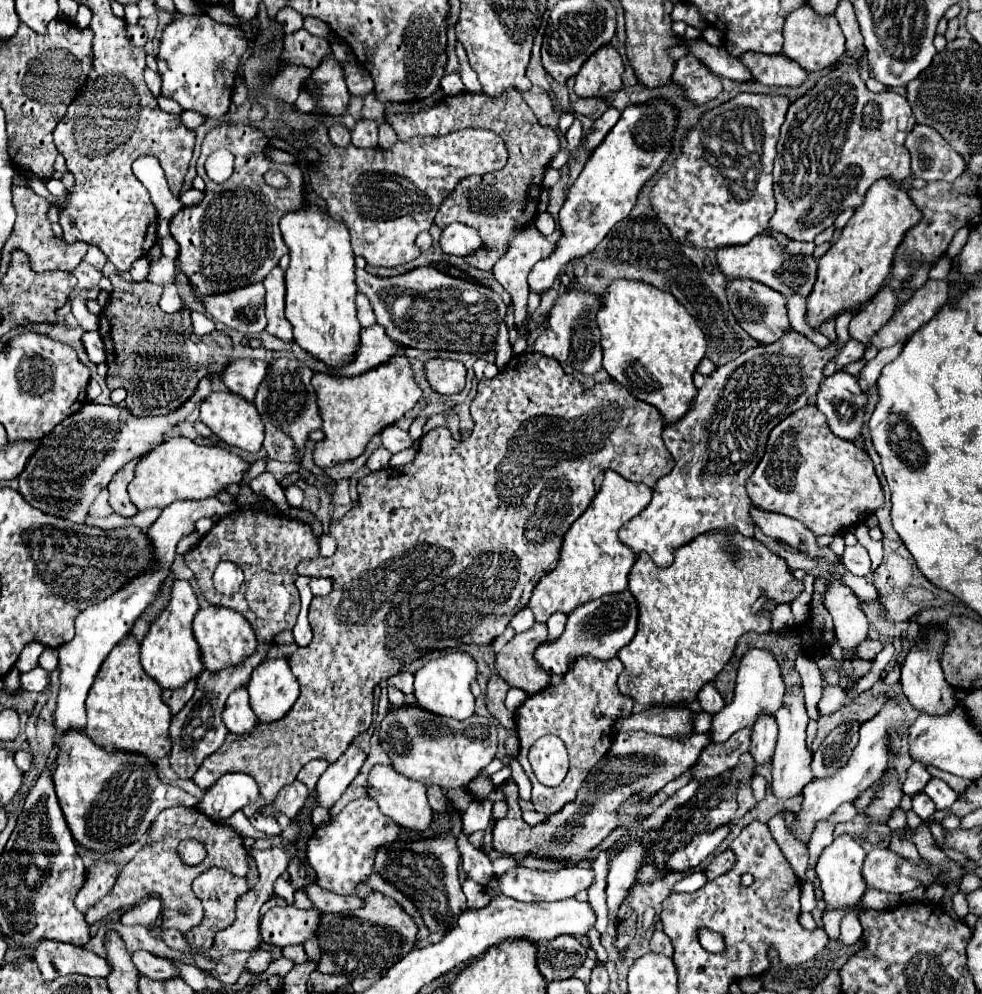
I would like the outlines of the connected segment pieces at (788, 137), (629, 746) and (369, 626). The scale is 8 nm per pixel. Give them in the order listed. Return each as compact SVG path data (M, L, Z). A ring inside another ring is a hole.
M843 55L839 65L825 73L819 83L805 97L797 99L787 111L773 169L777 211L769 219L769 229L785 235L787 239L813 241L821 231L831 227L837 215L847 207L857 209L863 203L867 189L877 179L889 179L897 187L911 179L909 153L905 149L905 137L915 127L911 107L905 97L893 91L871 93L861 81L857 67L857 61L849 61L849 57Z
M645 731L617 733L611 751L591 769L585 785L577 793L575 803L565 805L559 813L549 815L549 819L539 825L527 825L523 821L519 809L518 787L513 780L505 781L503 791L507 793L509 809L507 815L493 827L493 849L507 851L509 855L529 851L539 853L541 857L555 859L585 855L595 849L619 825L619 809L629 797L637 793L649 793L649 797L655 795L669 781L681 777L689 767L693 767L707 745L709 735L705 733L693 733L687 739L661 737Z
M525 351L521 355L515 355L505 365L505 369L499 371L493 379L481 379L477 385L477 395L471 401L471 417L475 421L475 427L465 441L455 441L445 427L437 427L437 429L433 429L421 437L421 449L411 463L407 463L403 467L385 467L381 471L369 473L367 477L363 477L359 481L357 505L343 519L339 519L339 521L331 519L331 523L329 523L329 535L337 541L335 555L329 559L315 557L311 561L299 563L299 567L297 567L299 575L327 577L333 581L333 589L327 597L313 597L313 601L311 601L309 625L313 629L313 641L307 647L299 647L289 659L291 671L301 685L299 699L295 701L291 711L281 721L257 723L249 735L229 733L225 739L225 745L221 745L221 749L217 753L213 753L213 757L207 757L201 763L201 769L197 769L197 773L193 775L191 781L197 787L209 789L215 783L215 779L219 779L225 773L233 773L233 771L241 771L241 773L255 777L255 781L259 785L261 801L247 805L243 809L245 817L251 819L255 813L261 811L261 805L275 801L277 793L285 785L295 781L297 773L301 771L301 767L305 763L309 763L313 759L325 759L327 763L337 761L345 753L345 749L351 745L351 741L355 741L363 731L369 729L371 715L373 715L373 687L377 687L389 675L395 675L399 671L399 665L409 665L429 651L453 649L453 647L463 645L463 643L475 643L479 647L489 645L499 635L503 635L511 617L517 611L521 611L523 607L527 607L537 581L545 573L551 573L557 567L559 549L561 549L565 531L569 529L569 525L573 525L573 521L581 515L581 511L591 503L593 479L601 471L611 469L611 471L619 473L621 477L625 477L627 481L643 483L643 485L653 489L657 479L667 475L675 465L671 453L665 449L665 445L661 441L663 419L655 407L651 407L643 401L637 401L633 395L629 395L629 391L623 385L619 385L613 379L609 379L605 383L595 383L593 389L585 389L573 375L567 375L555 359L539 355L539 353L527 353Z

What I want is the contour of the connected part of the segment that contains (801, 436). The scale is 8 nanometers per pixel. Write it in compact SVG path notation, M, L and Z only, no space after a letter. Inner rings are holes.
M815 405L795 411L771 431L765 457L747 481L747 495L753 507L793 517L815 535L843 533L883 503L871 457L861 445L835 437Z

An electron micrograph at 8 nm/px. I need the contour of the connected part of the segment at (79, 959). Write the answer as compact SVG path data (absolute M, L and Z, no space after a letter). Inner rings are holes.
M49 939L39 941L39 945L33 949L33 961L39 965L45 977L55 971L59 975L81 973L89 977L107 977L107 973L111 973L111 965L105 957L99 957L83 947Z

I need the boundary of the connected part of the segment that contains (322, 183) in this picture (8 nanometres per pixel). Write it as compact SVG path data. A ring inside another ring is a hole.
M319 125L319 129L307 137L321 159L311 163L311 187L317 195L327 201L329 215L341 223L351 233L351 247L355 257L363 257L367 265L375 267L397 267L405 265L419 257L419 247L415 239L421 231L427 231L433 225L435 213L445 197L451 195L455 185L471 175L485 175L491 171L499 171L507 163L507 149L501 137L489 133L485 129L463 129L443 137L413 137L411 141L397 141L391 149L359 149L349 145L347 149L339 149L329 141L327 129Z

